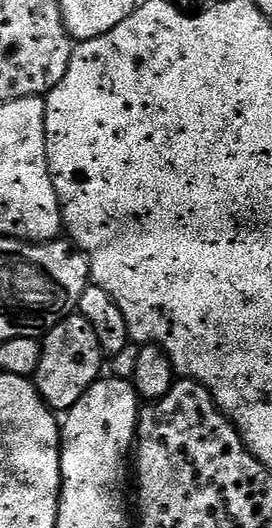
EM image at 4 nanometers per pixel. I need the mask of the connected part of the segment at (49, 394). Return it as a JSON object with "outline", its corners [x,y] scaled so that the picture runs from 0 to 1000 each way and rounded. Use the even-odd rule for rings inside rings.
{"outline":[[[290,595],[250,598],[213,617],[158,631],[154,686],[140,686],[140,701],[125,714],[132,737],[176,765],[180,773],[210,784],[246,784],[257,775],[316,746],[335,727],[371,718],[368,695],[386,695],[390,676],[375,655],[360,655],[360,638],[346,633],[331,610]]]}

